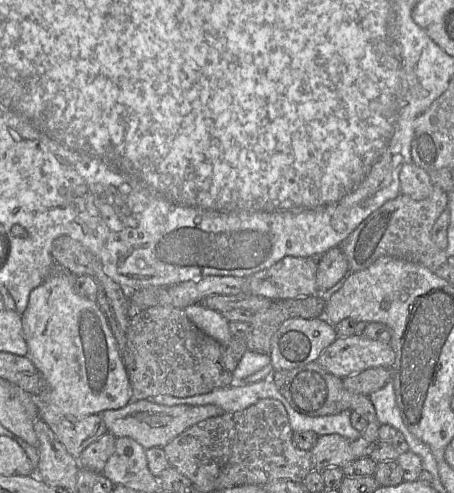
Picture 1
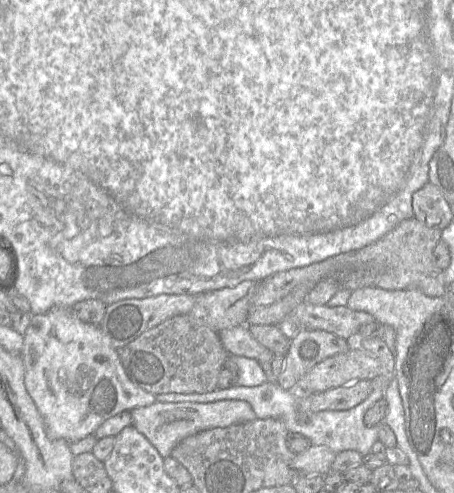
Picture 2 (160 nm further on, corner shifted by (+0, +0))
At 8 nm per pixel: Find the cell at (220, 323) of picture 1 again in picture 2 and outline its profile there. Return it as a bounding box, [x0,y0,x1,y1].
[218,324,274,361]

